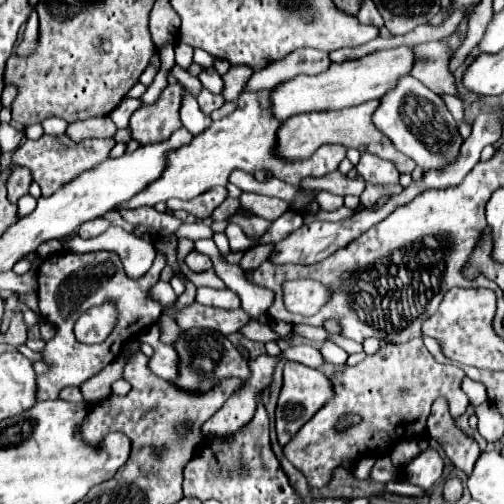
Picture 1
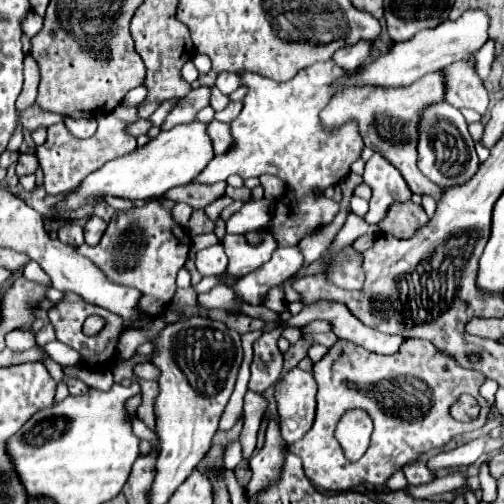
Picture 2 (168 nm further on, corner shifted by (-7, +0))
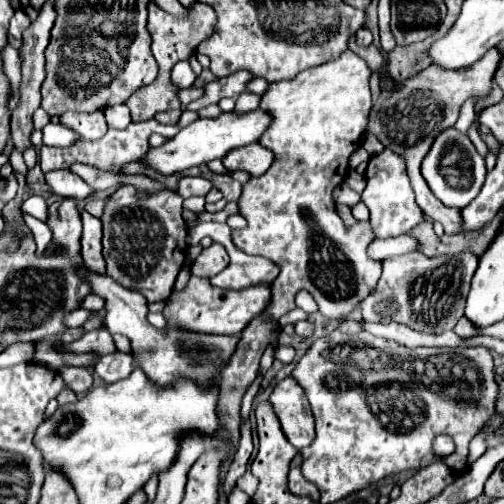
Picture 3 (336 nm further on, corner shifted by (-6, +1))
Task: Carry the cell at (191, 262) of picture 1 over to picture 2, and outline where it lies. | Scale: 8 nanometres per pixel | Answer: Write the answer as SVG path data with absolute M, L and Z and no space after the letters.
M220 244L204 248L196 254L196 268L202 276L216 276L222 274L228 266L228 258Z

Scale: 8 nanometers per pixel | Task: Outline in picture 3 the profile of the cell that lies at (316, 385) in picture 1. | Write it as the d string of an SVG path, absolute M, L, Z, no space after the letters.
M291 375L277 383L269 401L273 403L285 437L295 449L301 449L315 439L315 421L309 401L303 387L295 383Z

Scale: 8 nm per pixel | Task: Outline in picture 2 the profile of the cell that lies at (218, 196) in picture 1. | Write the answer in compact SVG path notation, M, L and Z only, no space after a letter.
M190 182L188 186L176 186L176 188L168 190L168 194L162 194L160 198L172 200L172 202L186 202L198 210L198 208L208 206L216 198L220 198L224 194L224 188L226 188L226 182L218 182L212 186Z

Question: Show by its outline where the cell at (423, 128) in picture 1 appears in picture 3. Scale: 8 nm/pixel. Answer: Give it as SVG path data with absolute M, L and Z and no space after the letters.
M453 125L449 129L443 129L435 137L429 153L425 155L425 159L421 163L421 173L423 173L429 189L433 191L433 195L441 203L445 203L449 207L463 209L479 193L479 189L481 189L483 181L485 181L487 169L485 169L485 159L477 153L471 139L465 133L457 131L455 125Z

